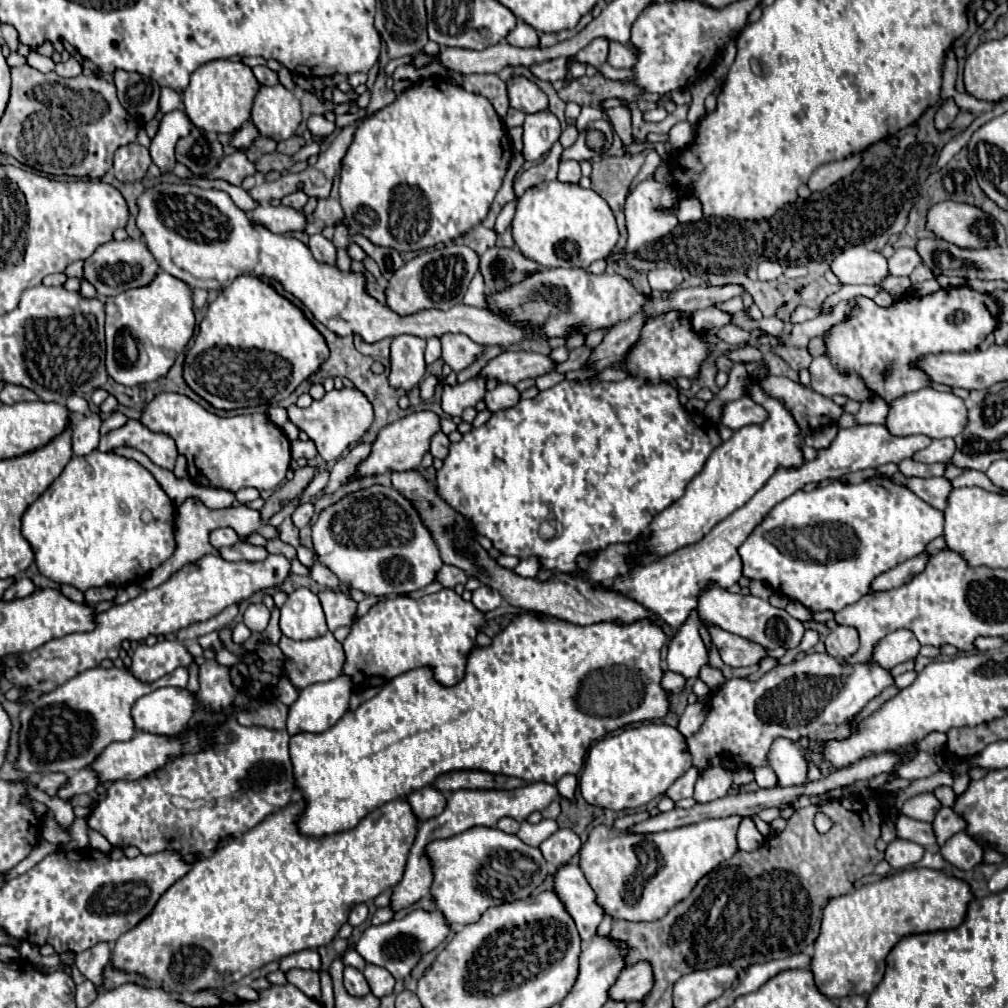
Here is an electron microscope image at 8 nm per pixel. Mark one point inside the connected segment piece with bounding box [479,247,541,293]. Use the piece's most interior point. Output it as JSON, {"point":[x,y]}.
{"point":[501,267]}

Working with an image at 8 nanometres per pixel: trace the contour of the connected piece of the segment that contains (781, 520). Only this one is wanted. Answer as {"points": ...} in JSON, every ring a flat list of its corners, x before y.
{"points":[[873,477,859,485,831,481,813,491,797,491,777,503,765,521,739,547,743,575,763,581,773,591,803,603,813,611,839,611,859,601,871,587,871,581,895,565,925,551,927,543,943,533,943,511,919,499,909,487,895,485,889,479]]}

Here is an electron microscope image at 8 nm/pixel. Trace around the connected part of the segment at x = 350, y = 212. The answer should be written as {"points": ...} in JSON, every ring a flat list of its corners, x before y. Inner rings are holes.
{"points":[[429,77,421,83,415,83,413,87,405,89,403,93,399,93,393,103,385,105,383,109,375,111,371,117,363,119,363,123,355,129,353,141,345,153,345,159,341,161,341,175,339,175,339,195,341,195,341,207,345,213,345,219,351,227,351,231,365,235,375,245,391,247,397,251,421,251,421,249,433,247,437,243,451,241,463,233,467,233,471,227,475,227,477,223,481,223,485,219,485,215,503,183,511,155,513,155,513,149,511,149,511,143,507,137,505,125,501,123,499,115,495,113,493,105,489,103,489,99,485,99,483,95,477,95,477,93,469,93,463,87,453,85,449,81]]}

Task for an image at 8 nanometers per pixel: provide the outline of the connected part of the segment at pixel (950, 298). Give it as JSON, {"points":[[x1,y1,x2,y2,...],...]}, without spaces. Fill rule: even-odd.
{"points":[[967,285,939,289,939,291,923,295,923,297,905,293,903,297,895,299,891,307,881,307,869,297,855,297,853,303,855,303,855,307,849,313,849,317,843,323,833,325,825,333,827,357,841,375,857,373,865,381,867,389,873,391,875,395,879,395,881,399,885,399,887,405,891,405,893,399,899,399,901,395,919,391,923,387,931,387,929,375,925,375,925,371,921,371,915,365,917,361,921,361,925,355,931,355,931,353,937,355,937,353,945,353,945,351,977,349,985,341,985,337,997,327,997,317,999,317,997,301,991,299,987,293,977,293,977,291,969,289]]}

